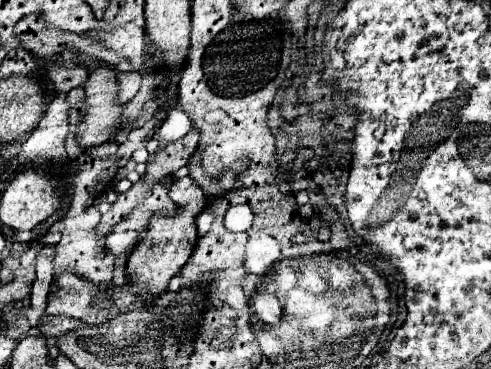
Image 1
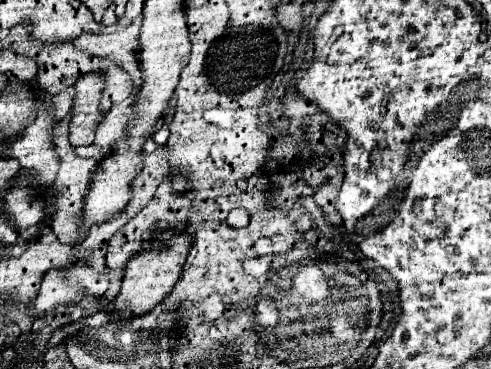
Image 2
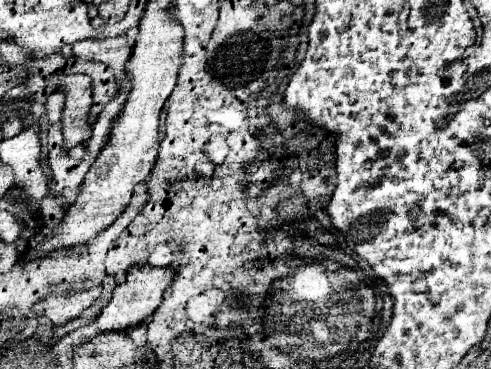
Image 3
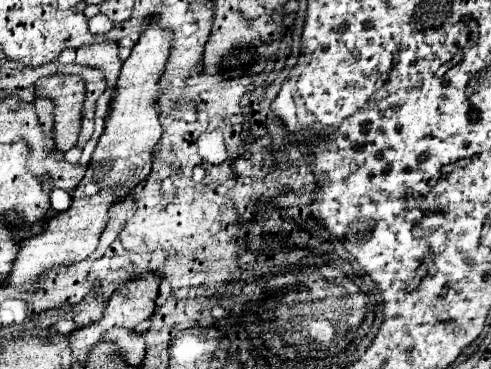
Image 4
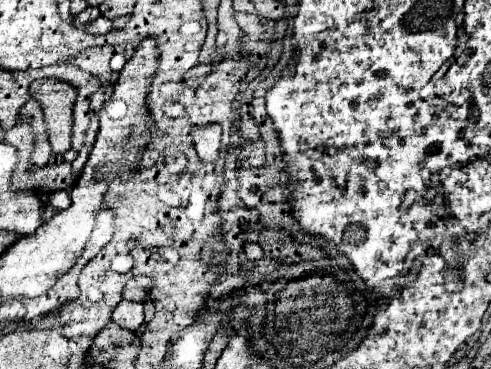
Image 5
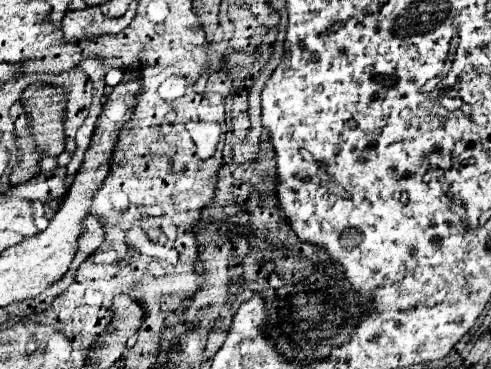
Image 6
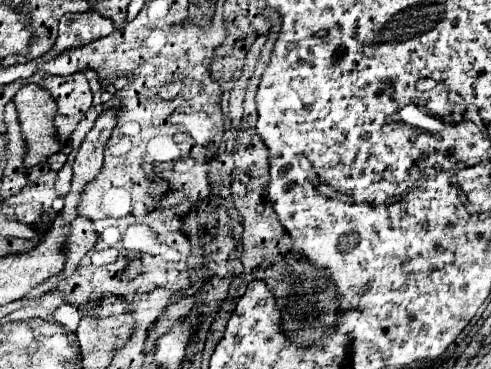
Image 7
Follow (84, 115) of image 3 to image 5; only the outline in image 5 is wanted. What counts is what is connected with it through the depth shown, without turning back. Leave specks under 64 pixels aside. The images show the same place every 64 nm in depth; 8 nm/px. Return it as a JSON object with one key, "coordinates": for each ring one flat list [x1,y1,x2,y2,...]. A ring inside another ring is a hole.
{"coordinates":[[30,84,30,96,40,104,40,108,44,110,44,126,46,126,46,134,48,134,48,142,52,146,54,154,64,154,66,150,70,150,70,126,72,126,72,106,74,106,74,98,76,98,76,90,70,84,64,84,62,90,50,90,50,92,32,92,32,84]]}

